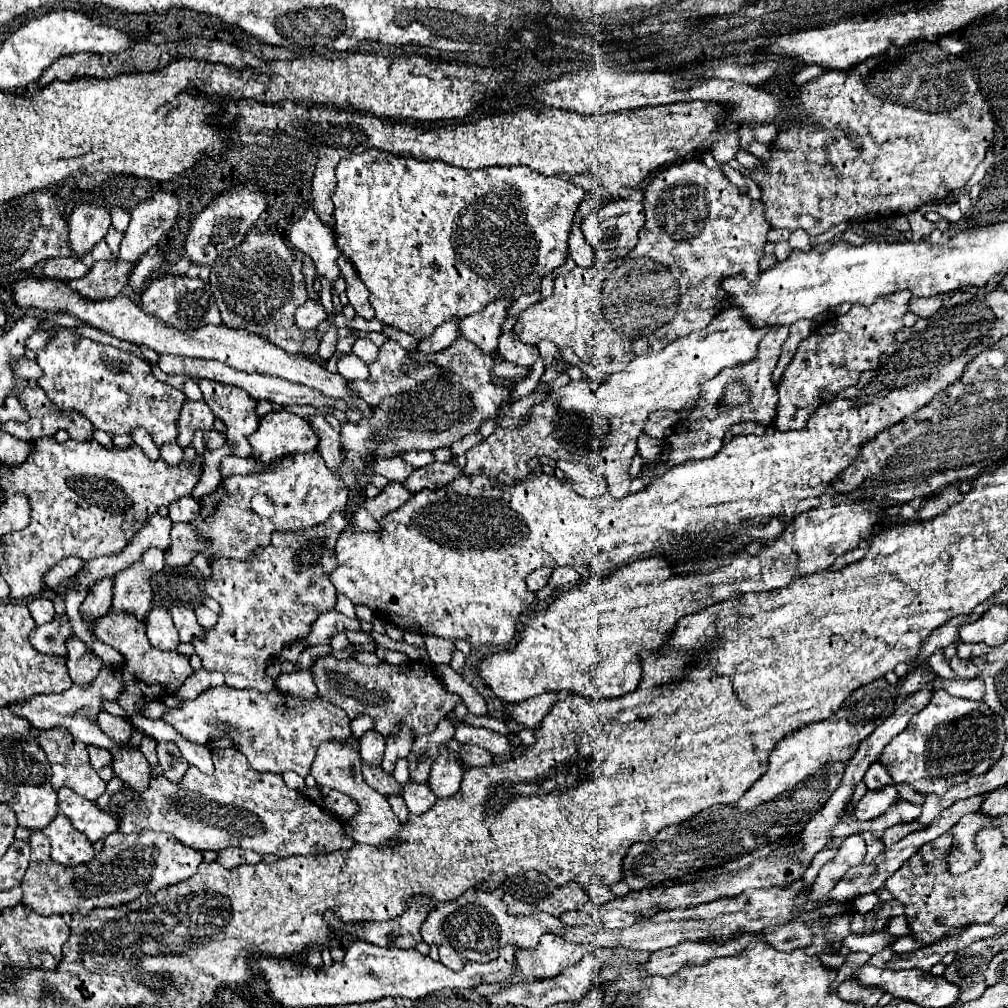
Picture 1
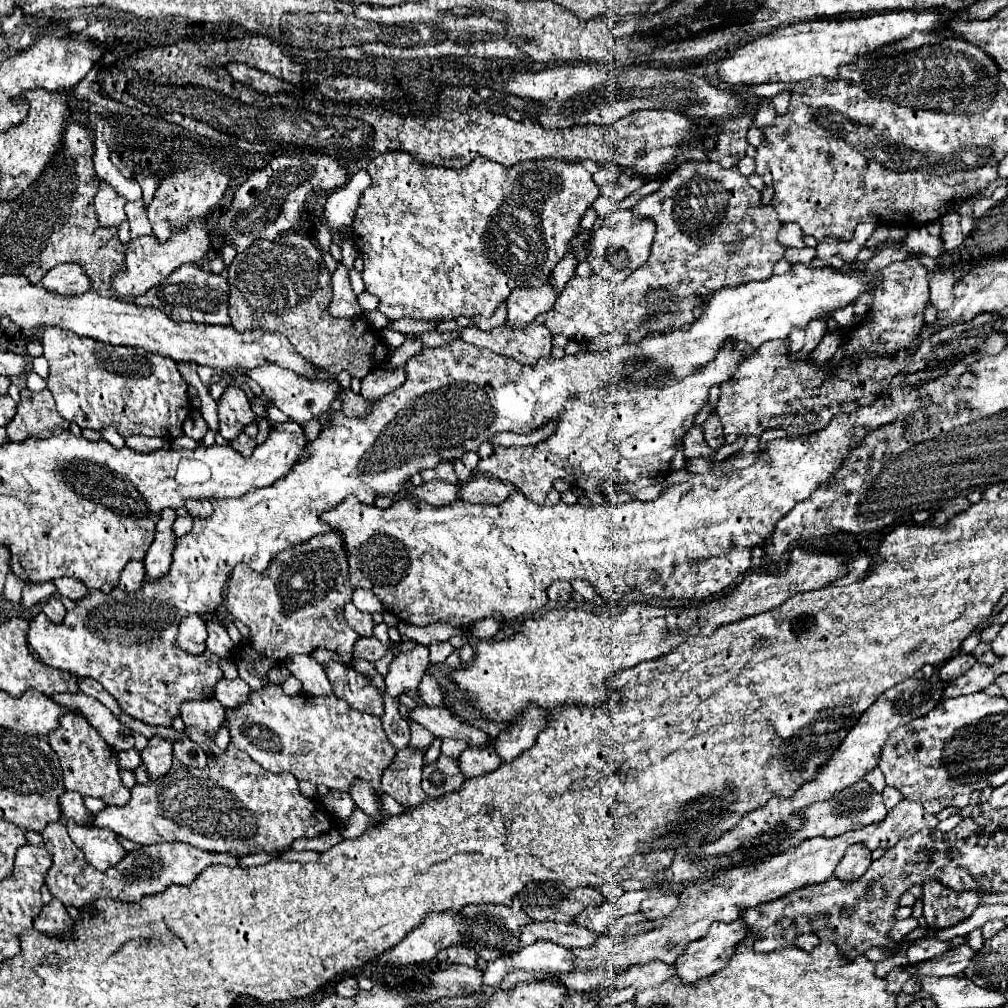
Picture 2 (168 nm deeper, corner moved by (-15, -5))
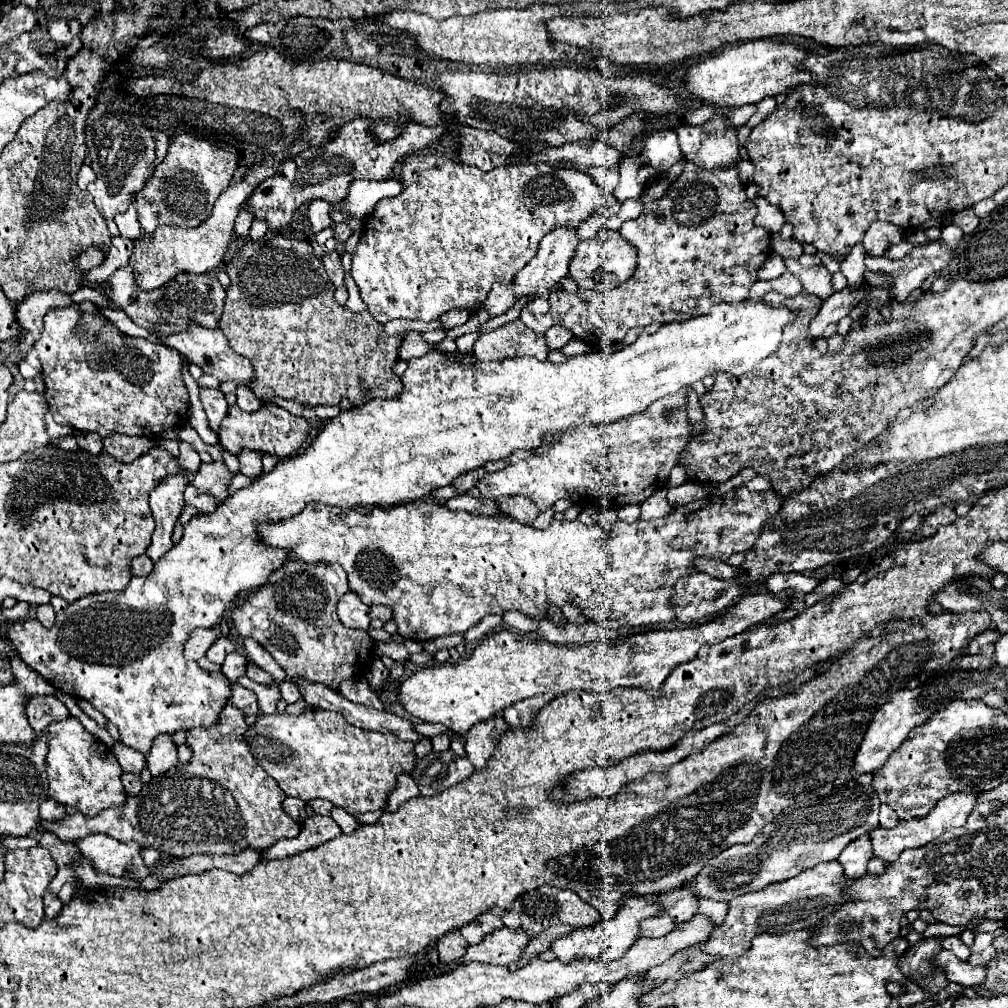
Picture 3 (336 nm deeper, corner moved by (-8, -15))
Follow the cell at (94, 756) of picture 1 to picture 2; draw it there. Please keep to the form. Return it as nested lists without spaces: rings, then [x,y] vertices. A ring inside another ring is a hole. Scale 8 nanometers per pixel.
[[[135,748],[123,750],[123,752],[119,752],[119,764],[121,764],[121,768],[135,770],[141,764],[141,754]]]

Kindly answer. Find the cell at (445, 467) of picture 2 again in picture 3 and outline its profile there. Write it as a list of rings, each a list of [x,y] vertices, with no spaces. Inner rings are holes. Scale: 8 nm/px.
[[[472,470],[472,472],[460,474],[460,476],[452,482],[452,486],[456,488],[458,494],[462,494],[462,492],[468,492],[468,490],[478,482],[478,478],[480,478],[480,476],[476,476],[476,470]]]

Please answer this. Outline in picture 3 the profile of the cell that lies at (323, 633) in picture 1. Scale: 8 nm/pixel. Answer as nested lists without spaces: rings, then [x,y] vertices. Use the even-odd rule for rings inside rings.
[[[354,592],[344,594],[344,598],[338,602],[338,618],[348,628],[368,630],[370,618],[368,618],[368,606],[360,602],[360,598]]]

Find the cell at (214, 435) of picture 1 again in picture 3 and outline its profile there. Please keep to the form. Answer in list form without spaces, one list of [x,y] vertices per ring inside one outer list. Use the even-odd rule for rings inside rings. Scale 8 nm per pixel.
[[[244,450],[238,454],[238,462],[240,462],[240,472],[246,476],[258,476],[262,472],[262,458],[258,452],[252,450]]]

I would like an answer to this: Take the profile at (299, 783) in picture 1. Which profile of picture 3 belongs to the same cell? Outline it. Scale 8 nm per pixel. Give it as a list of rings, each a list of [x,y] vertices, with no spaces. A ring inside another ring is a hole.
[[[286,798],[284,800],[284,810],[288,812],[288,816],[292,816],[296,822],[304,822],[307,818],[306,810],[304,810],[304,806],[306,806],[305,802],[300,802],[300,800],[296,800],[296,798]]]

